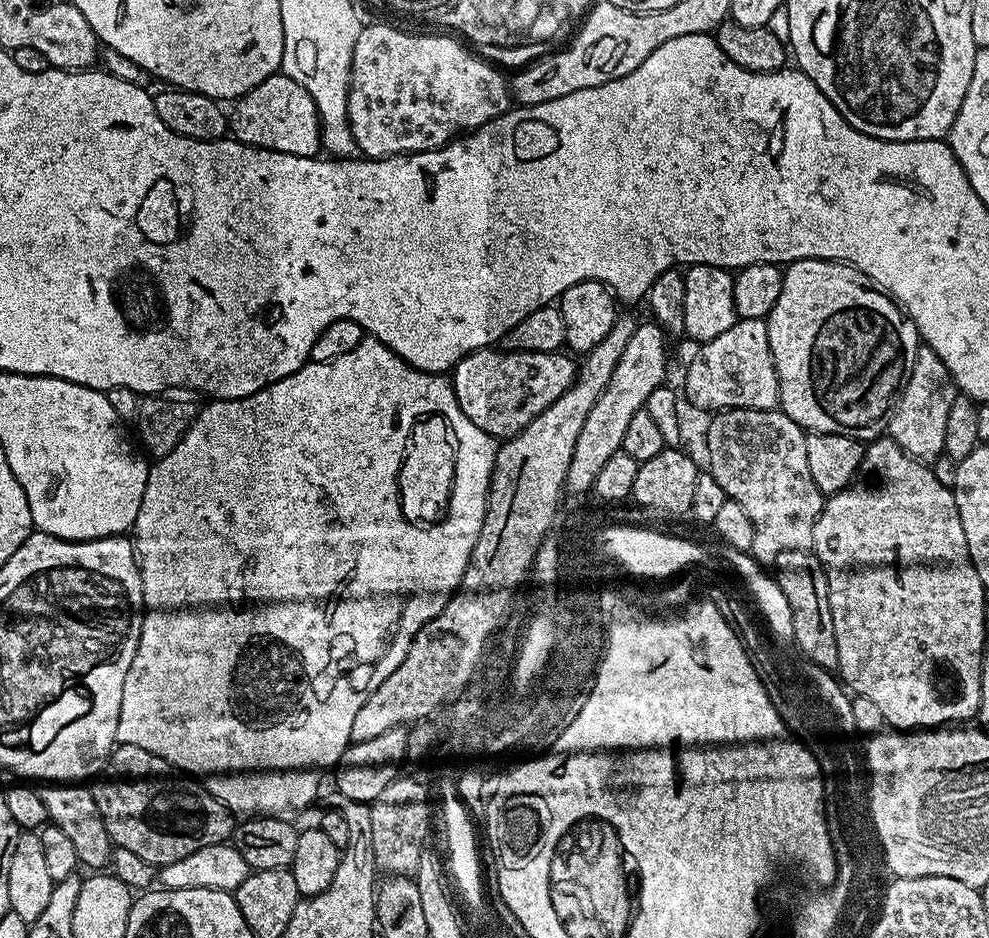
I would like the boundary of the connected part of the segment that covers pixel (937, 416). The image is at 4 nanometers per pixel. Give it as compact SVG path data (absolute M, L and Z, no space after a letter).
M921 346L914 354L914 370L910 370L906 390L901 394L898 406L892 410L887 435L916 460L931 462L938 459L944 455L946 418L957 394L950 370L946 370L946 362L942 362L934 350Z

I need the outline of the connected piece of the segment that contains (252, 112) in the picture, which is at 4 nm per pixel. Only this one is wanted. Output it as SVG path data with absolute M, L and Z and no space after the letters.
M283 74L266 78L239 97L234 107L230 112L230 132L243 144L299 156L316 156L321 151L318 106L314 106L306 86L298 86L294 78Z

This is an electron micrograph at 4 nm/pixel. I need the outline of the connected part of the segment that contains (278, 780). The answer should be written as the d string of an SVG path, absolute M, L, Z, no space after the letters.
M366 338L350 350L350 354L342 354L342 358L334 358L330 362L304 364L294 374L250 394L246 398L237 400L212 400L205 408L201 407L196 413L196 419L188 428L188 433L181 438L178 446L170 450L165 456L159 457L149 467L146 478L146 494L142 494L142 507L138 509L138 518L130 530L131 542L136 549L136 561L140 564L140 573L144 583L144 621L138 638L138 650L134 650L134 662L130 662L130 670L126 674L126 682L122 686L122 706L118 714L118 730L116 739L120 744L130 746L142 746L142 750L150 750L150 754L160 756L173 769L187 774L189 777L201 781L204 789L214 798L218 798L234 814L244 818L253 816L279 816L281 818L295 817L295 812L308 808L316 791L320 788L320 771L323 768L335 769L340 763L342 754L352 743L350 729L354 718L366 698L398 666L402 666L402 658L412 645L412 639L422 630L426 622L430 622L446 606L446 602L456 592L456 587L462 582L466 574L466 566L470 562L470 554L474 550L474 542L478 542L478 534L482 534L482 522L486 518L486 506L488 505L488 487L492 481L492 471L496 461L498 441L495 436L486 434L486 430L478 430L466 414L458 406L458 398L452 389L451 379L444 374L419 372L417 368L411 368L394 350L390 350L381 340Z

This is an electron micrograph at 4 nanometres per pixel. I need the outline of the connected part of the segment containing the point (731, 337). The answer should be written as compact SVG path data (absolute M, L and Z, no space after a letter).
M737 319L730 330L718 334L718 338L710 342L700 344L697 349L688 364L684 390L682 388L683 395L694 406L707 410L753 408L770 412L779 405L778 374L770 354L767 319Z

